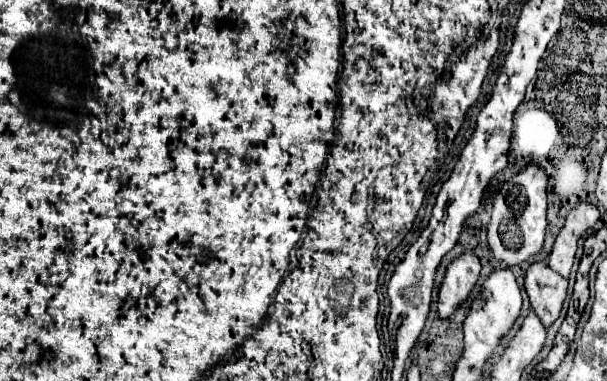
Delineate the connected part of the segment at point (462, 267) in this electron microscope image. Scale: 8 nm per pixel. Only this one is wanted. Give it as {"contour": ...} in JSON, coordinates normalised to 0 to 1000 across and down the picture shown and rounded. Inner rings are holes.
{"contour":[[[778,659],[761,664],[735,701],[735,722],[722,764],[722,827],[728,837],[738,837],[755,811],[755,795],[774,774],[787,722],[791,685]]]}

